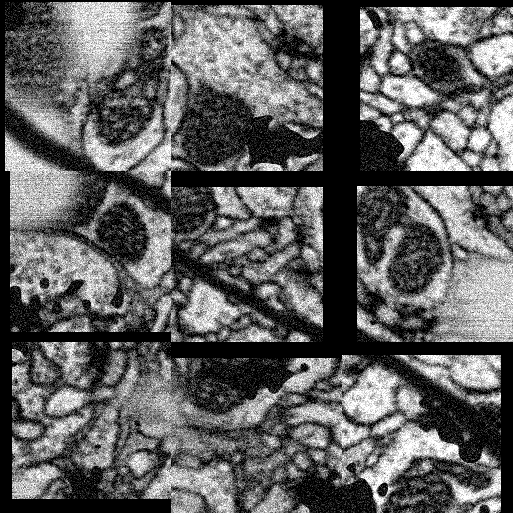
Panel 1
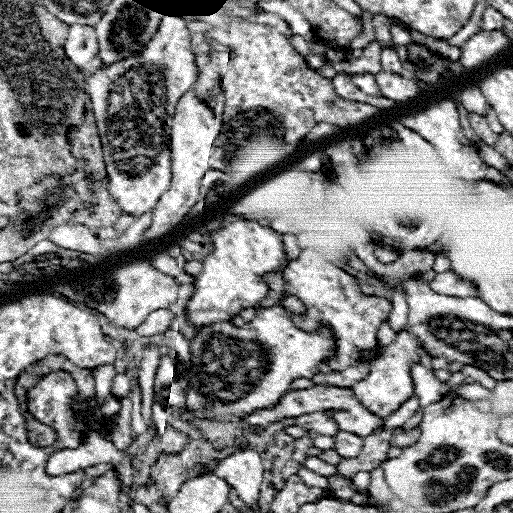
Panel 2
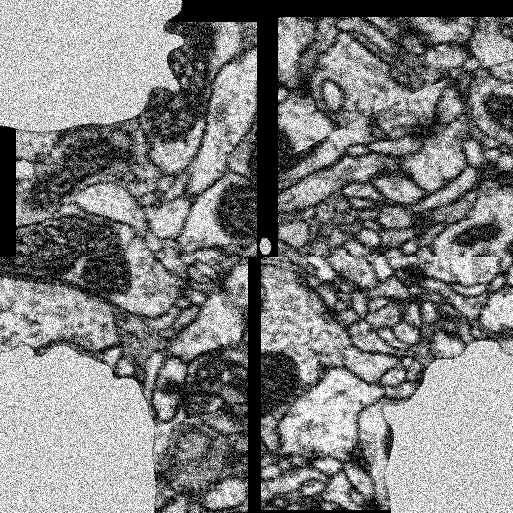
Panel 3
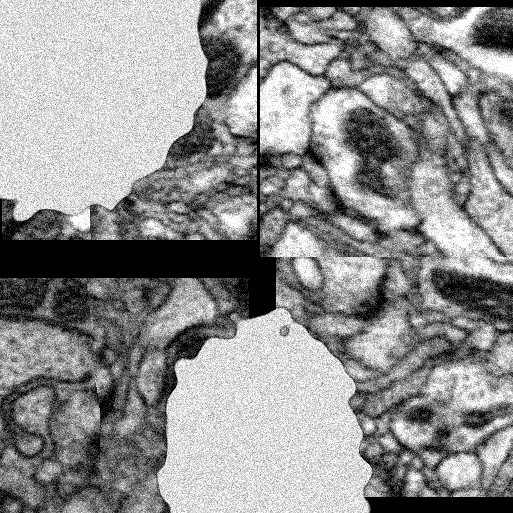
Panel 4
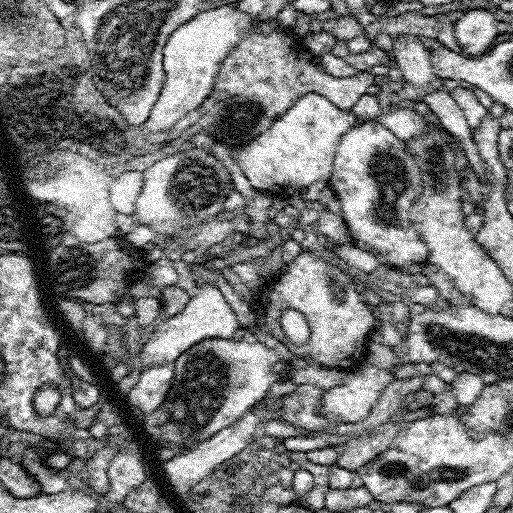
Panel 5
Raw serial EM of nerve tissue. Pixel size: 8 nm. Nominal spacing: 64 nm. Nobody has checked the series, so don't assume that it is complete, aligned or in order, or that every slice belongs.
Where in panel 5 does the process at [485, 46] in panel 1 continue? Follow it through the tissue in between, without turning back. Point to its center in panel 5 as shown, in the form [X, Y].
[477, 30]

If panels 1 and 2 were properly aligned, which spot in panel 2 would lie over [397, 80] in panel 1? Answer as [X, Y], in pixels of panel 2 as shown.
[390, 76]

